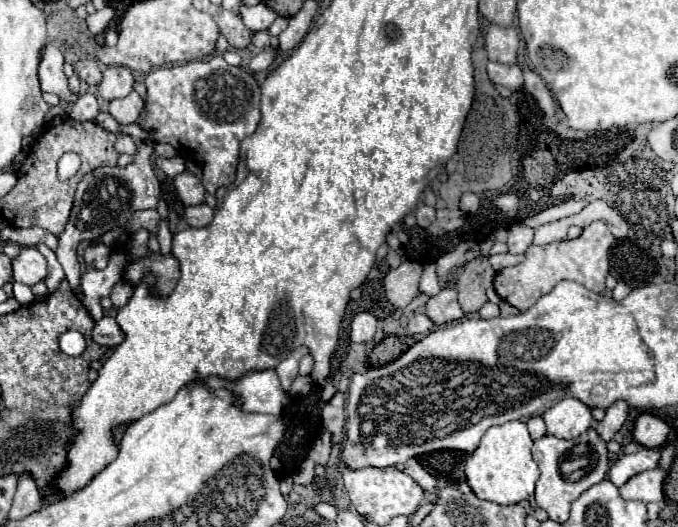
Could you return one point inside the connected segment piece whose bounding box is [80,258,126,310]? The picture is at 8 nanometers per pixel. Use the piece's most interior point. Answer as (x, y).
(96, 284)

